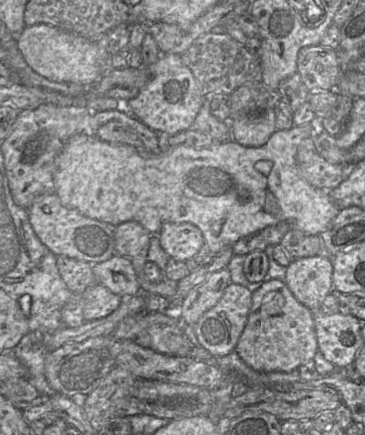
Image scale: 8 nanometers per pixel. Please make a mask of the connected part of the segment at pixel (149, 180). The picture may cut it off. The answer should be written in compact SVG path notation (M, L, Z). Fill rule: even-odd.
M318 118L314 121L301 126L293 126L287 130L276 130L269 140L262 146L244 146L232 138L224 142L214 142L212 145L204 148L194 148L186 145L178 145L167 148L158 155L142 155L135 147L126 144L110 143L99 139L97 136L87 136L85 134L75 134L71 136L56 161L54 172L55 194L66 207L72 208L82 215L99 220L104 223L117 226L123 222L135 221L140 223L152 235L157 235L164 222L174 223L192 223L197 226L204 237L204 242L208 246L211 254L220 252L223 248L232 247L239 239L255 233L265 227L276 224L287 224L289 229L298 230L309 235L320 235L328 228L333 219L337 216L340 208L333 202L329 190L314 187L310 185L300 174L297 164L297 151L301 142L317 133ZM259 161L270 161L272 169L269 174L264 175L255 169L255 164Z

